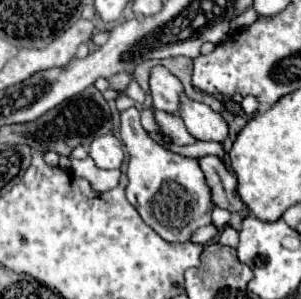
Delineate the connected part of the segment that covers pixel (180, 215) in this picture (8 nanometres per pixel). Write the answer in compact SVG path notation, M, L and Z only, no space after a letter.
M139 110L121 112L121 142L127 148L127 200L135 206L145 224L149 224L167 242L187 242L191 232L211 224L213 204L205 176L195 158L185 158L161 148L141 128Z

